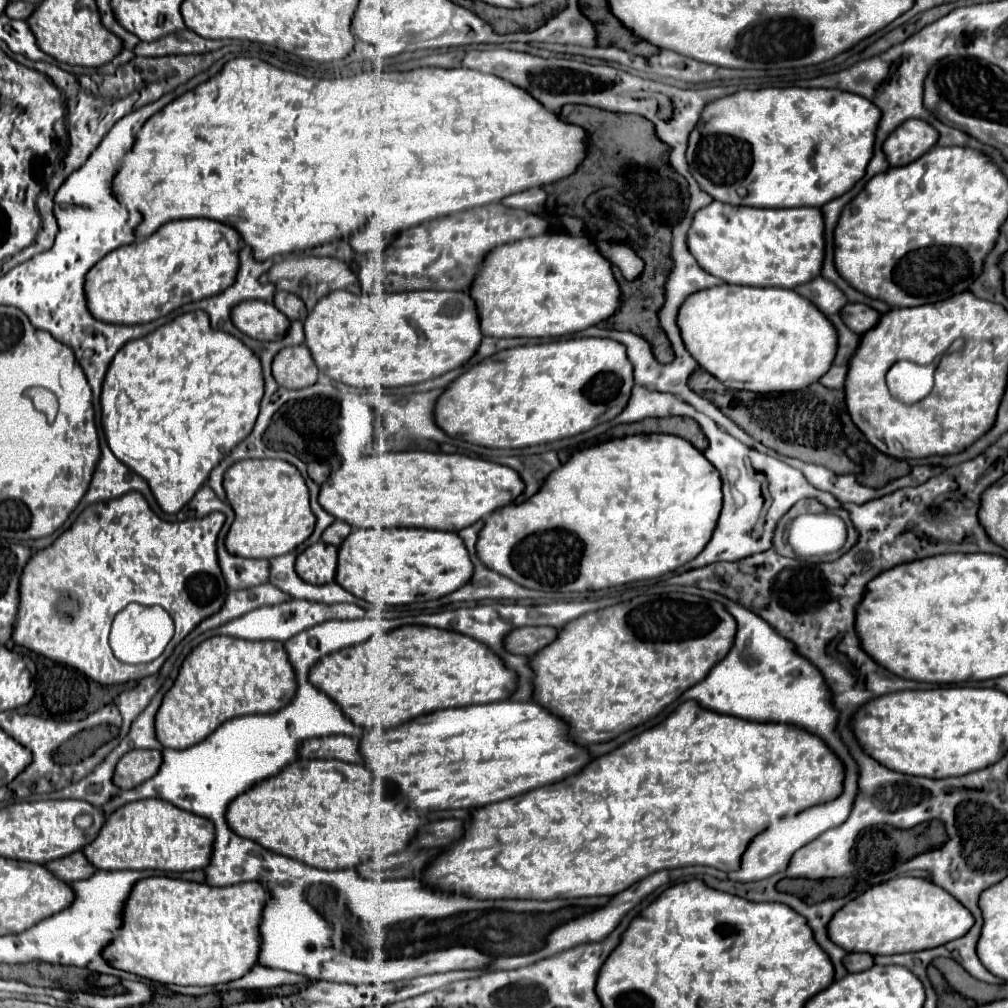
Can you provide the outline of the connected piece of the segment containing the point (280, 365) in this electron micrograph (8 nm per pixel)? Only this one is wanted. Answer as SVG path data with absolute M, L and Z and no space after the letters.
M302 344L280 350L272 362L272 374L280 386L300 390L316 384L320 370L314 364L308 346Z

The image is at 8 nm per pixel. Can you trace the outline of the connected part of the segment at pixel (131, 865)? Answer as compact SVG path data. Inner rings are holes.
M136 800L106 818L100 838L84 848L86 858L102 870L186 872L206 868L212 860L216 828L208 818L186 812L170 802Z

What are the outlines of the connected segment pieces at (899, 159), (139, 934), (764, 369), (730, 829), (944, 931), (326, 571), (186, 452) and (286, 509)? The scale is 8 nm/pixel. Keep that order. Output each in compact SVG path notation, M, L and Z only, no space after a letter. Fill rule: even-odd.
M906 120L884 142L882 150L890 166L904 166L918 160L938 142L938 130L924 120Z
M144 878L140 880L124 908L124 926L104 950L104 958L114 968L138 974L142 978L180 984L180 986L214 986L232 982L248 974L260 954L260 920L270 900L270 892L262 882L242 882L234 886L210 886L178 878Z
M722 284L700 290L680 308L680 332L694 360L736 390L796 392L818 382L836 358L836 328L794 290Z
M694 700L682 702L662 724L634 736L620 748L610 754L598 756L592 760L580 774L566 778L564 782L556 782L552 786L544 786L540 790L532 790L528 794L508 798L498 804L488 804L478 808L474 816L466 824L466 834L456 842L454 848L428 870L428 874L420 874L424 882L434 888L472 894L472 898L536 898L536 900L552 900L552 898L580 898L580 896L616 896L618 892L630 888L638 880L666 870L666 868L680 868L680 866L714 866L718 870L738 870L742 864L742 856L748 844L762 834L772 822L788 816L798 814L800 810L808 810L812 806L836 800L844 790L844 764L840 756L820 740L820 736L810 734L808 730L794 726L794 724L780 724L780 722L750 722L728 714L718 714L708 708L702 708Z
M896 878L878 884L848 902L828 924L828 936L846 952L904 954L942 946L962 938L974 926L974 916L952 894L924 878Z
M316 542L308 546L296 558L296 572L308 584L328 584L336 578L338 548L326 542Z
M194 310L194 312L188 312L188 314L174 318L172 322L160 326L158 330L154 330L152 334L148 334L144 338L128 342L114 356L114 360L112 360L108 372L106 372L104 384L102 384L102 400L100 400L102 402L102 428L104 428L108 446L114 452L114 456L120 462L124 462L128 468L132 468L136 474L140 474L144 480L150 482L154 498L166 514L176 514L182 506L186 506L192 500L192 496L208 480L212 468L216 468L230 454L230 450L234 446L238 446L252 432L254 422L256 422L258 412L260 412L262 396L264 396L264 376L262 376L260 358L246 344L242 344L238 338L234 338L232 334L222 332L222 330L214 330L210 326L210 318L204 310Z
M240 460L232 464L224 474L224 490L230 506L236 512L236 520L226 536L226 548L230 554L244 558L276 558L296 550L310 538L316 526L316 516L310 510L310 496L306 482L296 466L286 460Z

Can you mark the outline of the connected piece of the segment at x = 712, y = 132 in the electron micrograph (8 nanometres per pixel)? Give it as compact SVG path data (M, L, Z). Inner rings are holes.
M796 86L738 90L704 108L688 140L688 164L700 188L714 200L756 208L820 208L852 190L866 174L866 166L874 156L878 124L880 110L852 92Z

